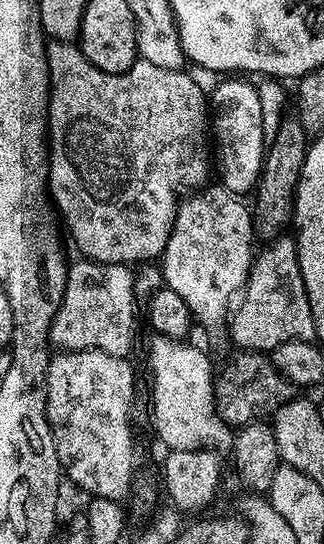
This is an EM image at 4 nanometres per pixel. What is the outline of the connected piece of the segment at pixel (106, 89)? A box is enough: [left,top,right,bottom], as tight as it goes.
[46,40,212,266]

